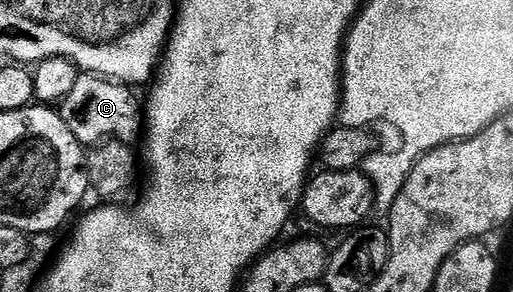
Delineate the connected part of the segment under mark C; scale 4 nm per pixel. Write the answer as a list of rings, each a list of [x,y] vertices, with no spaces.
[[[81,74],[71,94],[61,100],[59,111],[63,122],[67,122],[67,130],[75,134],[82,146],[96,146],[106,140],[132,145],[133,140],[140,141],[143,136],[143,100],[137,97],[137,92],[136,87],[112,78]]]

